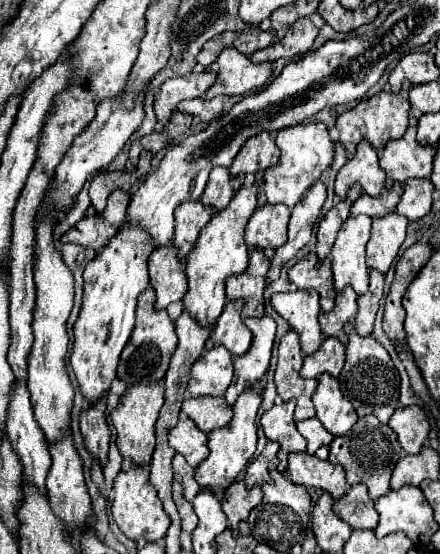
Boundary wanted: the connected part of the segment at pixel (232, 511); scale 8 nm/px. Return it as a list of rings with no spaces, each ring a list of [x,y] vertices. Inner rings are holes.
[[[233,482],[225,490],[225,496],[223,496],[221,504],[223,504],[223,512],[229,518],[229,530],[237,532],[237,524],[241,520],[247,520],[251,508],[253,508],[245,482]]]

